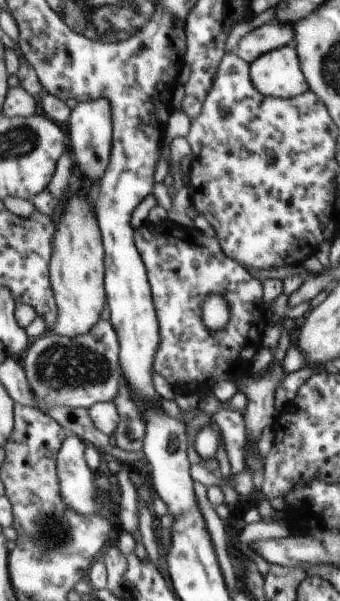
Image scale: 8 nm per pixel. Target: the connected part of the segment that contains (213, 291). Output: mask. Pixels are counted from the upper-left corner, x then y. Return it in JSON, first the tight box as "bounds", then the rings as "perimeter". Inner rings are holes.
{"bounds":[133,219,267,398],"perimeter":[[[168,219],[157,224],[144,221],[133,229],[133,238],[148,271],[149,288],[160,326],[160,347],[154,356],[154,371],[171,385],[175,393],[196,394],[199,398],[212,392],[221,381],[236,383],[238,379],[247,377],[249,369],[246,365],[251,363],[250,359],[260,345],[262,331],[267,326],[260,281],[230,258],[221,249],[216,237],[203,235],[191,224],[181,226]],[[209,295],[219,295],[226,302],[229,313],[228,321],[215,332],[207,331],[201,318],[201,303]]]}

